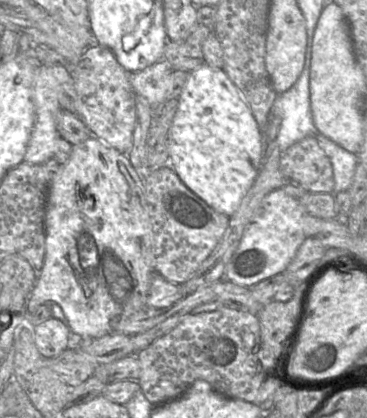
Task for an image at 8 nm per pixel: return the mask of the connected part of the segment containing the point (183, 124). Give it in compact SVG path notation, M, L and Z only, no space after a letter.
M203 63L189 73L168 131L169 165L215 211L230 217L263 165L262 133L252 111L222 68Z

